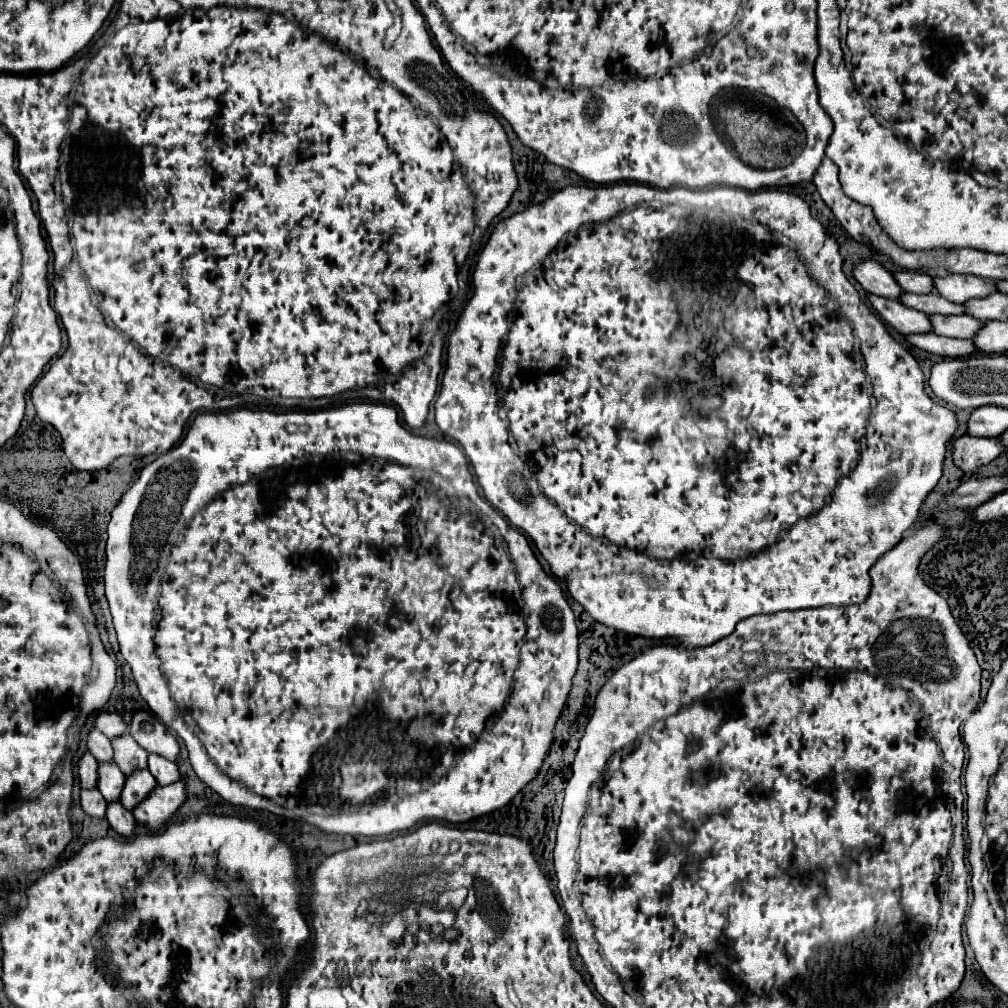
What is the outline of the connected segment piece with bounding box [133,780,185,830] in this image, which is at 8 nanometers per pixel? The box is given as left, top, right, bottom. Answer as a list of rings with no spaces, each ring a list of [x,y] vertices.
[[[179,780],[169,786],[157,786],[145,800],[141,800],[141,804],[137,804],[137,808],[133,808],[133,816],[151,830],[159,830],[183,802],[185,782]]]

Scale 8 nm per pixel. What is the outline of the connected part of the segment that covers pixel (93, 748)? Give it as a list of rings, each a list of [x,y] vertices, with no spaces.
[[[93,728],[87,736],[87,748],[89,752],[99,760],[99,762],[109,762],[113,760],[113,748],[111,742],[105,734],[101,734],[97,728]]]

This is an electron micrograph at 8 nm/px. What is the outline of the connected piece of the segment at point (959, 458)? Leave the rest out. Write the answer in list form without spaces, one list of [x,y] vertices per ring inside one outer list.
[[[963,434],[953,442],[953,464],[969,474],[975,468],[995,460],[1003,450],[1005,448],[1001,448],[997,438],[977,438]]]

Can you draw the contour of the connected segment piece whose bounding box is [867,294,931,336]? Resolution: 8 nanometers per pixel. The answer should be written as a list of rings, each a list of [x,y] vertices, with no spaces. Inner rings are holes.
[[[867,294],[867,300],[877,310],[881,320],[887,322],[889,326],[893,326],[899,334],[907,336],[907,334],[925,334],[925,332],[931,332],[929,316],[923,314],[923,312],[917,312],[913,308],[903,306],[899,300],[881,298],[881,296],[877,298],[873,294]]]

